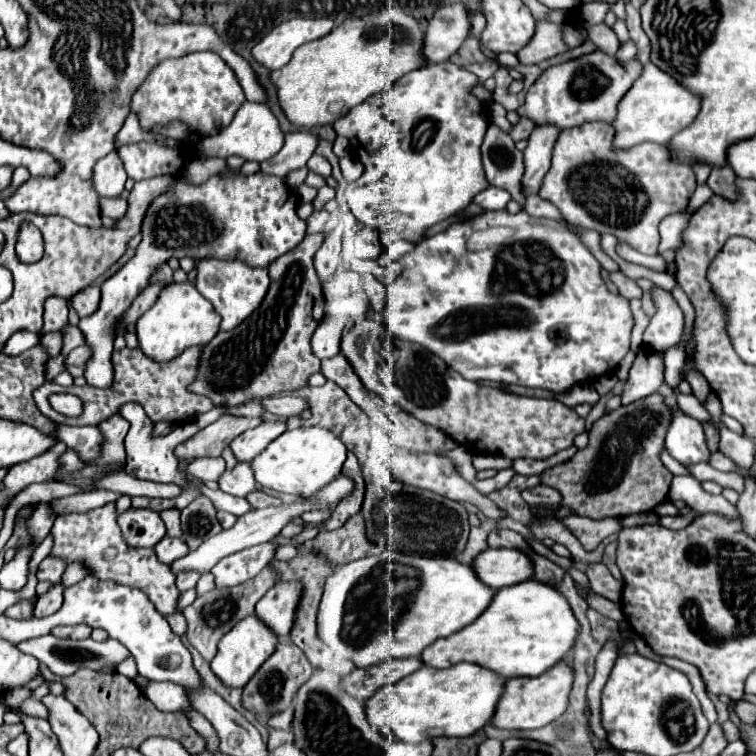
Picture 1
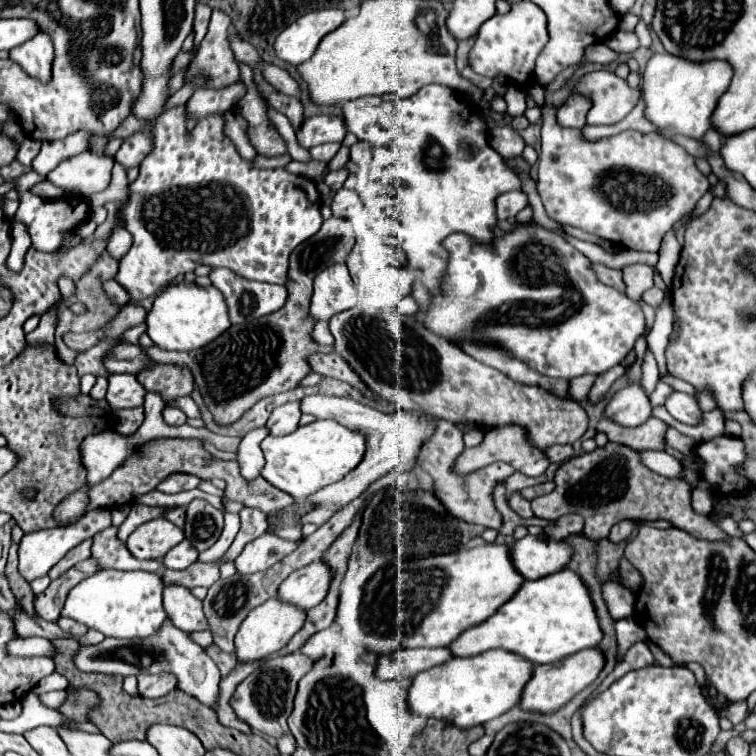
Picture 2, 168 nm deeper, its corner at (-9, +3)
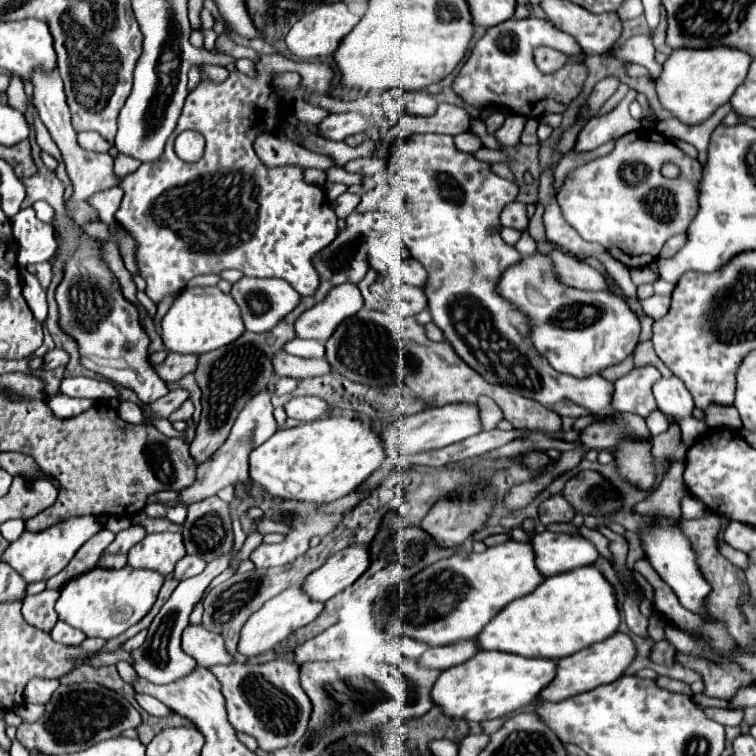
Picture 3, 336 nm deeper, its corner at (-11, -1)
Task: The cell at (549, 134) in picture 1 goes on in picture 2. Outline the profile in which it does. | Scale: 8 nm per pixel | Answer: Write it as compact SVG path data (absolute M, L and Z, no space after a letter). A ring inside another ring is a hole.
M573 94L557 110L557 124L565 126L565 128L583 128L585 126L587 110L589 110L589 100Z

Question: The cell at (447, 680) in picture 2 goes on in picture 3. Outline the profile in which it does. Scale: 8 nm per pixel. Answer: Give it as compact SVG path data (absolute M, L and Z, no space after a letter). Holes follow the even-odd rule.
M479 650L471 660L443 670L435 688L431 688L433 704L439 704L447 716L483 722L509 716L531 704L539 692L555 678L557 664L547 658L525 658L497 650Z

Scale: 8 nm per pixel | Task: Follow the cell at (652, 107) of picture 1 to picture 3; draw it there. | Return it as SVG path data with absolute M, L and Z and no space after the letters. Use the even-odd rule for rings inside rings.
M715 46L715 48L679 48L663 64L663 72L657 80L657 96L663 108L685 124L699 124L707 120L719 106L731 100L737 86L743 84L751 56L739 48Z

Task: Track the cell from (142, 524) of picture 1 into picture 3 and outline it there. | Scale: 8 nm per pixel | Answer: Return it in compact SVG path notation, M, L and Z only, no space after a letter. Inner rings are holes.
M179 532L147 534L139 544L129 550L127 556L131 568L149 568L167 576L185 556L185 546Z

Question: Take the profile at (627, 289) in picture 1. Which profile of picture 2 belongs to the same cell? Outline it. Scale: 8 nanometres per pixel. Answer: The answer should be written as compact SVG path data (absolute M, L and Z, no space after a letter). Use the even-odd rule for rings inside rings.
M593 264L593 268L595 268L595 272L597 272L597 276L599 276L599 280L601 280L603 284L613 286L613 288L617 288L619 292L625 292L625 282L623 282L623 278L621 278L621 270L611 270L611 268L601 266L601 264Z

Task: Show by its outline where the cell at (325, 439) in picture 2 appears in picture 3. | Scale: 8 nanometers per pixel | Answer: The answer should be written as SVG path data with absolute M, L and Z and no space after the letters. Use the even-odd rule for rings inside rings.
M323 418L277 430L249 454L249 476L269 494L283 500L327 504L357 490L387 458L383 440L359 418Z

